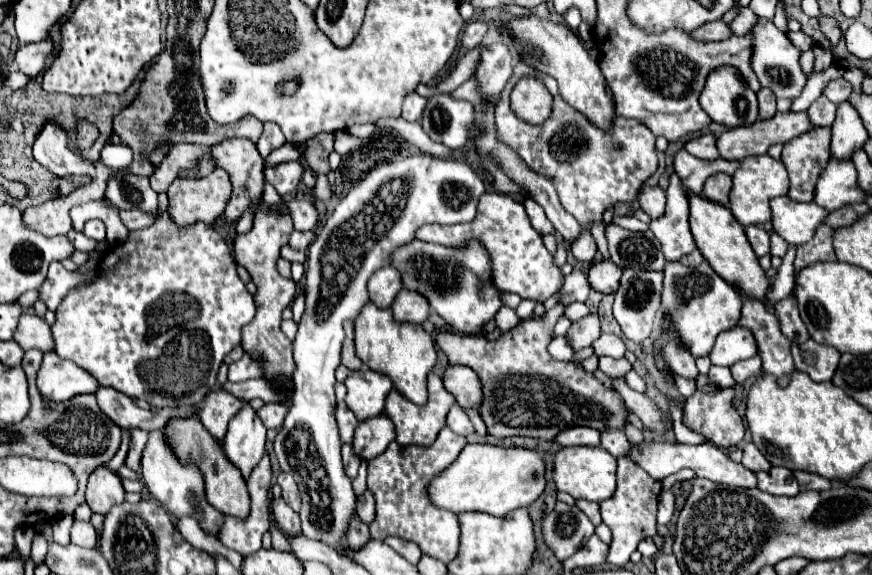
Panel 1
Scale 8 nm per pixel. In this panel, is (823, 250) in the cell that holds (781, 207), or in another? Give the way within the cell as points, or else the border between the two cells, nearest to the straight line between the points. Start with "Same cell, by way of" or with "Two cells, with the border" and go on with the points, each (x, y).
Two cells, with the border (795, 247), (802, 244), (807, 244), (809, 241), (812, 241), (812, 238), (814, 238), (814, 236), (816, 235), (818, 228), (820, 226), (825, 225)

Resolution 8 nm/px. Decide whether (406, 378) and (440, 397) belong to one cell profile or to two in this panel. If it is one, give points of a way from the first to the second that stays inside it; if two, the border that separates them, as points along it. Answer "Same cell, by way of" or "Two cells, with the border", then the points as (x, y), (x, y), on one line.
Two cells, with the border (393, 387), (414, 404), (423, 406), (426, 404), (429, 394), (427, 391), (427, 377), (432, 371)

